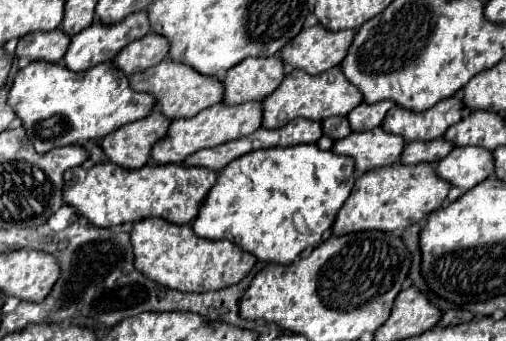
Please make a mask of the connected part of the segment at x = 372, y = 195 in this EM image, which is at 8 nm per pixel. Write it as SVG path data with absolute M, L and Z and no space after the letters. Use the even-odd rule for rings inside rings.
M393 163L385 169L373 169L363 173L355 185L353 193L349 193L345 205L341 207L341 213L337 213L337 221L333 223L331 233L333 235L345 235L345 233L359 233L359 231L387 231L387 233L401 233L409 225L425 219L429 213L441 207L441 201L449 193L449 185L441 181L433 171L433 165L421 163L421 165L399 165ZM381 171L385 171L387 185L381 183Z

